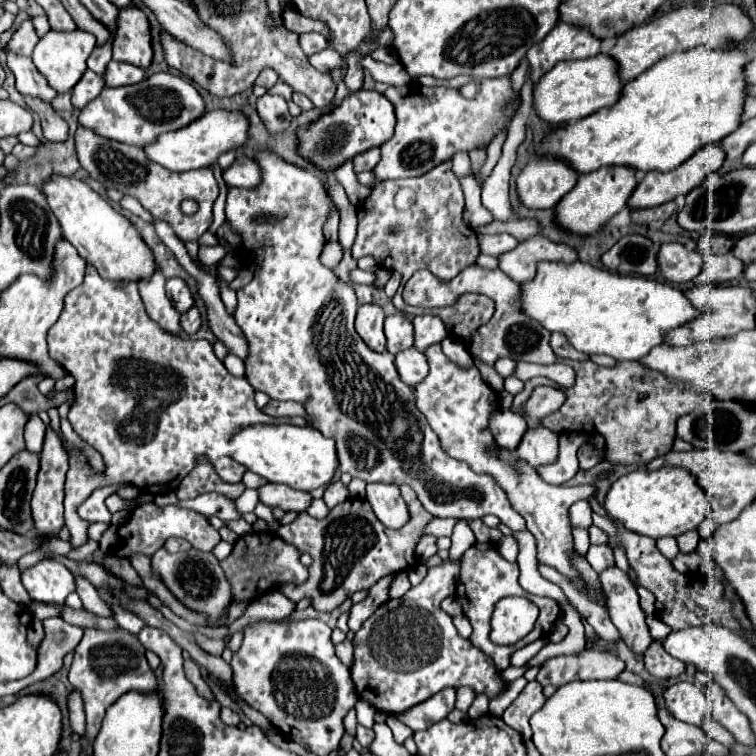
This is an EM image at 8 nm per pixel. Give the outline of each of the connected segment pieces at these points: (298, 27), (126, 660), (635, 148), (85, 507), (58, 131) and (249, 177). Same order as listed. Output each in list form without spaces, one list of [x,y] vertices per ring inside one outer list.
[[[292,8],[284,10],[282,20],[284,20],[284,28],[290,30],[290,32],[298,32],[300,34],[300,32],[312,32],[312,30],[316,30],[316,32],[328,36],[328,28],[324,28],[324,22],[304,18],[296,10],[292,10]]]
[[[84,628],[84,638],[74,650],[74,660],[70,666],[68,680],[80,692],[84,700],[86,712],[86,738],[96,738],[106,708],[114,704],[128,690],[154,692],[158,688],[158,680],[152,668],[146,662],[144,646],[138,636],[124,630],[100,630],[100,628]]]
[[[704,46],[692,48],[688,52],[676,52],[660,60],[656,66],[648,68],[642,76],[630,80],[620,94],[620,100],[612,108],[602,108],[582,120],[570,122],[546,136],[540,148],[540,156],[564,158],[576,172],[586,174],[602,166],[632,166],[642,172],[660,170],[668,172],[688,160],[696,150],[706,144],[724,140],[740,126],[740,116],[746,100],[746,78],[744,66],[748,58],[742,48],[730,50],[710,50]]]
[[[116,484],[94,490],[92,496],[88,496],[88,500],[84,500],[84,504],[80,504],[80,508],[76,508],[78,516],[80,516],[82,520],[88,520],[88,522],[104,522],[104,524],[110,524],[112,514],[108,512],[104,500],[119,488],[127,485],[128,484]]]
[[[30,96],[24,100],[36,114],[40,114],[42,132],[44,132],[44,138],[48,142],[64,142],[68,138],[68,124],[54,112],[54,108],[50,104],[36,100],[36,98],[30,98]]]
[[[240,154],[232,166],[228,166],[222,172],[222,178],[226,186],[238,186],[238,188],[254,188],[260,182],[260,168],[254,160]]]

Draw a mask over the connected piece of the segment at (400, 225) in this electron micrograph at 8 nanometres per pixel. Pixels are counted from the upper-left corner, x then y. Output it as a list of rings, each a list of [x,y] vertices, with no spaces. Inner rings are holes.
[[[444,162],[420,178],[384,180],[376,184],[370,196],[358,208],[358,236],[352,246],[352,256],[374,256],[386,270],[398,270],[402,284],[416,272],[428,270],[442,282],[450,282],[452,276],[476,262],[480,254],[476,232],[472,232],[464,218],[464,194],[462,186],[452,174],[452,162]],[[400,188],[416,192],[414,204],[408,210],[394,206],[394,196]]]

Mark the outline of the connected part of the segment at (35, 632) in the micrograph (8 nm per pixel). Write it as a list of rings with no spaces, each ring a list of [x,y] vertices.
[[[40,620],[32,622],[32,626],[30,626],[30,630],[28,630],[28,642],[30,642],[34,648],[38,648],[38,644],[40,644],[40,640],[42,640],[42,636],[44,636],[44,630],[42,630]]]

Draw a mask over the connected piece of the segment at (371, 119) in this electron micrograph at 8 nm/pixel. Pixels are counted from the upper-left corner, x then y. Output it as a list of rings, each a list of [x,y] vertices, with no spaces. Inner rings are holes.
[[[358,90],[352,92],[336,110],[320,116],[314,124],[300,130],[300,154],[310,160],[314,166],[320,166],[324,172],[334,170],[344,160],[354,158],[356,154],[382,146],[394,134],[396,114],[390,100],[376,90]]]

